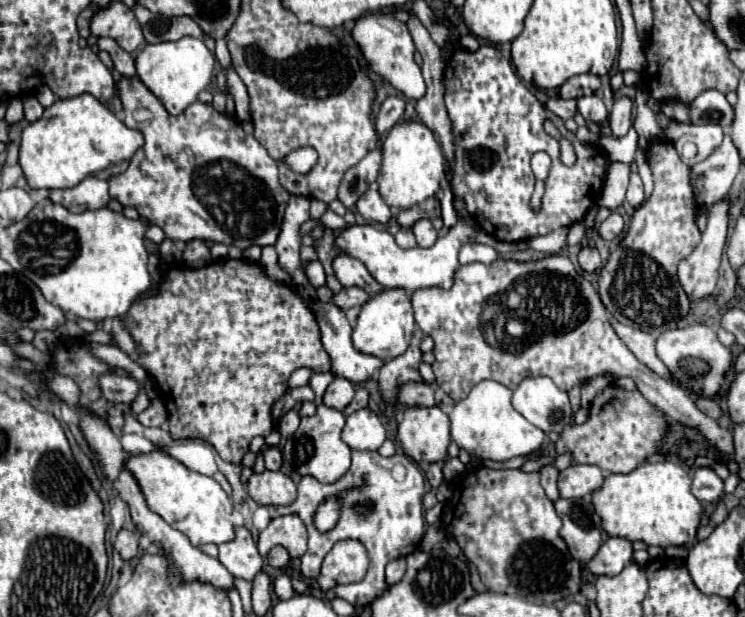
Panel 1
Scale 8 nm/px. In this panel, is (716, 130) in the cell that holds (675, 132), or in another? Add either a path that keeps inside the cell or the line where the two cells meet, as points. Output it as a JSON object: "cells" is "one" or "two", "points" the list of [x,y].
{"cells":"one","points":[[695,130]]}

